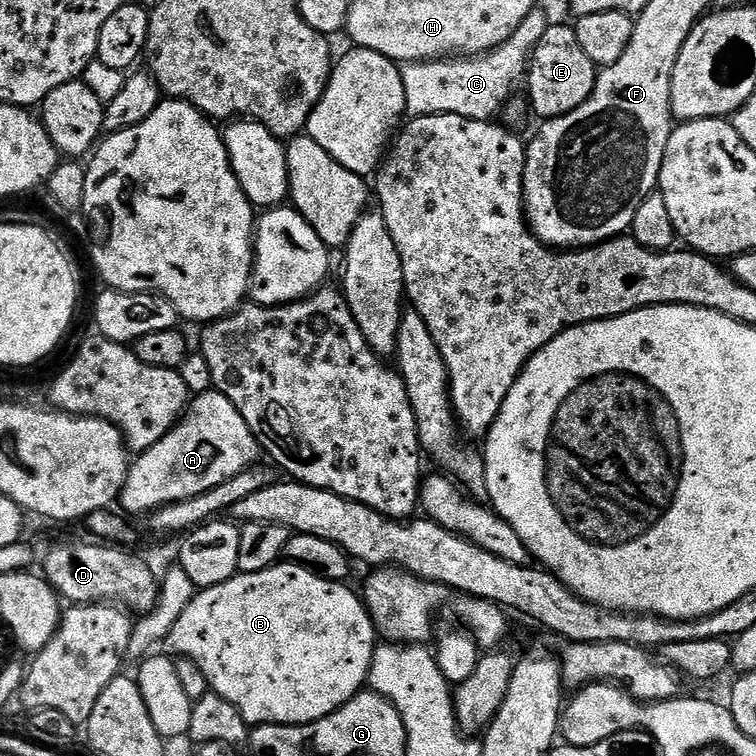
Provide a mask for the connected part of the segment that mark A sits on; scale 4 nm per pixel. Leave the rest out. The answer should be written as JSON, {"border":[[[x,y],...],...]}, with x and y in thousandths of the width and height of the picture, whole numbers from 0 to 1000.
{"border":[[[282,516],[263,520],[250,533],[238,560],[226,571],[221,571],[208,587],[184,599],[173,610],[164,647],[159,649],[157,671],[169,680],[176,680],[175,677],[200,680],[218,667],[234,667],[249,661],[310,632],[310,627],[335,618],[343,610],[339,608],[343,603],[347,603],[345,590],[339,583],[331,563],[325,563],[317,544],[291,519]]]}

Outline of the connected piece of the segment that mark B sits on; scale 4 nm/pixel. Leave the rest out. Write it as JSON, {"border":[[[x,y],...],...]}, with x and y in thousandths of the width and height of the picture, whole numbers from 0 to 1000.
{"border":[[[366,743],[358,751],[345,757],[317,757],[288,775],[261,782],[251,802],[246,802],[246,807],[241,807],[241,817],[235,817],[235,823],[230,823],[230,833],[225,833],[220,852],[221,856],[229,857],[226,861],[234,869],[262,876],[267,892],[272,892],[276,911],[287,915],[294,923],[299,923],[299,929],[315,934],[315,944],[320,944],[320,950],[328,959],[414,958],[418,952],[425,952],[437,943],[446,942],[459,926],[470,923],[471,917],[483,909],[492,864],[500,852],[497,829],[492,825],[487,806],[481,803],[480,792],[472,784],[470,788],[459,775],[459,771],[447,767],[434,767],[410,750],[385,743]]]}

